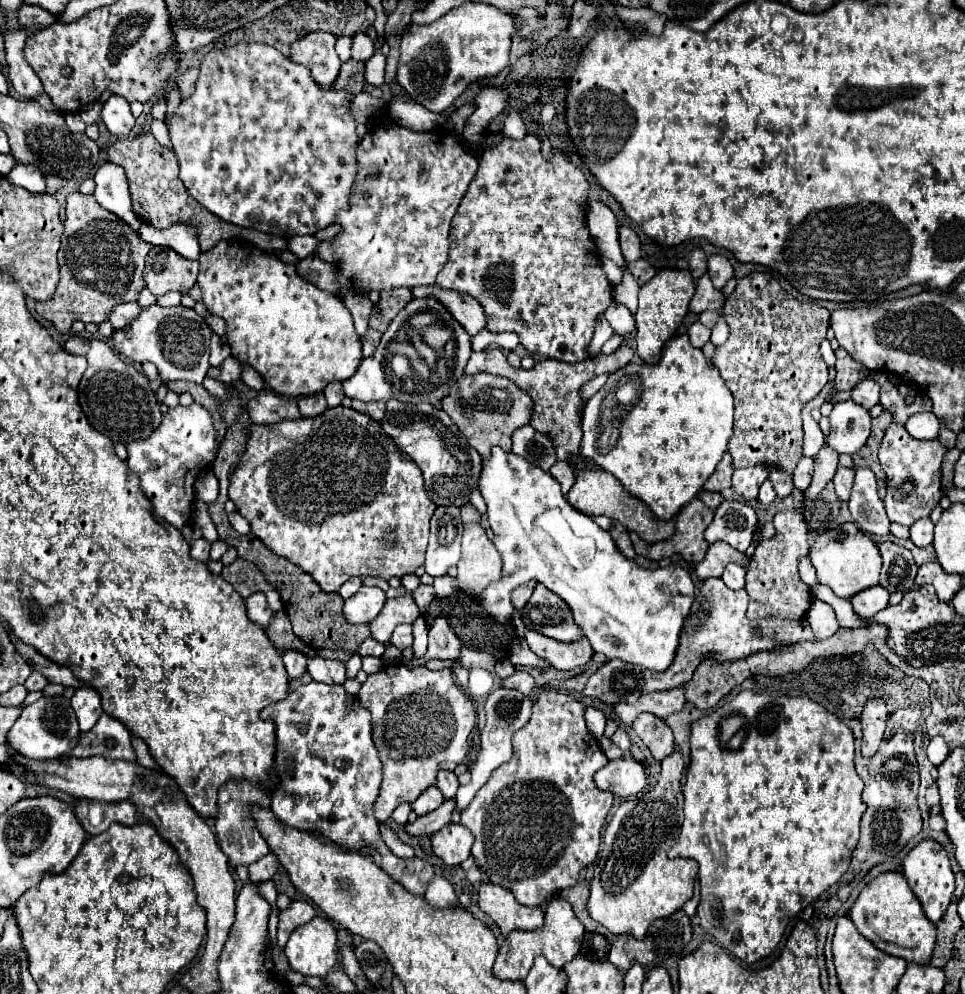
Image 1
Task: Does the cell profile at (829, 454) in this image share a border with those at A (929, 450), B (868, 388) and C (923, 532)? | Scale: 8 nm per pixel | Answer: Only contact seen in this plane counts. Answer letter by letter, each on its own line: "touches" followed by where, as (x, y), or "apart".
A: apart
B: apart
C: apart

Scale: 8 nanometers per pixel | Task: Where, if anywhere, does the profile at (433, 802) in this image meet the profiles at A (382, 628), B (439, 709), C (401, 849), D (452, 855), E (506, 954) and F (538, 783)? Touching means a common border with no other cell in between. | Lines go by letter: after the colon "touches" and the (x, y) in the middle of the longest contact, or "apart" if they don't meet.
A: apart
B: touches (422, 792)
C: apart
D: apart
E: apart
F: apart

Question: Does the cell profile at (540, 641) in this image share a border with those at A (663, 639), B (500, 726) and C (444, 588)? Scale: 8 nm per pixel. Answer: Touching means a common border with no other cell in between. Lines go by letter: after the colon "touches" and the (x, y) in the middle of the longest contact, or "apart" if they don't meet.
A: touches (589, 642)
B: apart
C: apart

